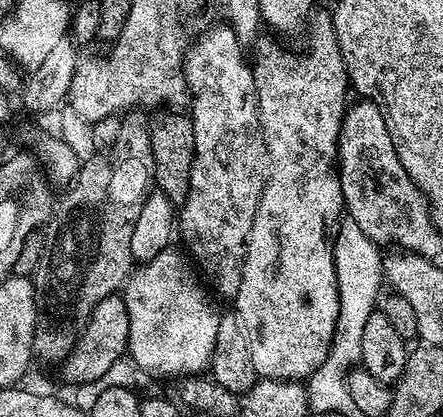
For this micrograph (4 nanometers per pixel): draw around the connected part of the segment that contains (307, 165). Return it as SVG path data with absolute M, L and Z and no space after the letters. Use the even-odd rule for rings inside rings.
M313 16L310 21L310 33L308 51L298 57L288 55L276 45L268 45L261 51L256 62L254 72L256 74L256 102L260 108L260 132L264 135L264 145L268 148L268 171L264 182L264 190L258 203L258 211L254 215L254 227L248 236L248 250L244 256L242 267L242 283L238 287L238 295L234 299L235 312L239 313L242 323L246 327L246 335L250 343L250 359L254 359L254 371L261 378L278 377L281 381L293 379L305 379L313 372L319 370L321 363L328 357L328 350L332 347L332 336L336 334L336 324L340 314L340 300L338 299L338 283L336 282L336 268L332 258L332 245L330 244L330 229L327 225L332 220L335 222L341 216L344 209L344 196L340 186L340 174L338 172L338 150L340 147L340 128L344 122L346 104L344 96L350 93L348 72L344 70L344 60L338 47L336 32L332 26L331 16Z

